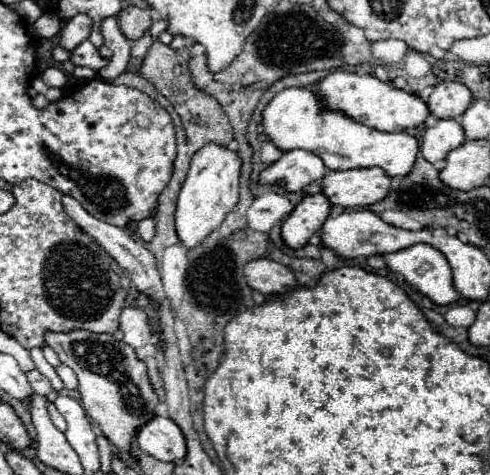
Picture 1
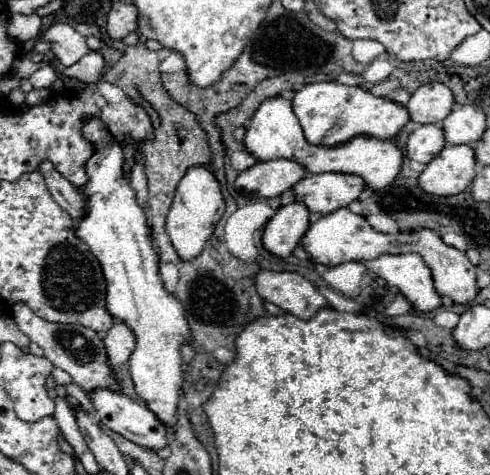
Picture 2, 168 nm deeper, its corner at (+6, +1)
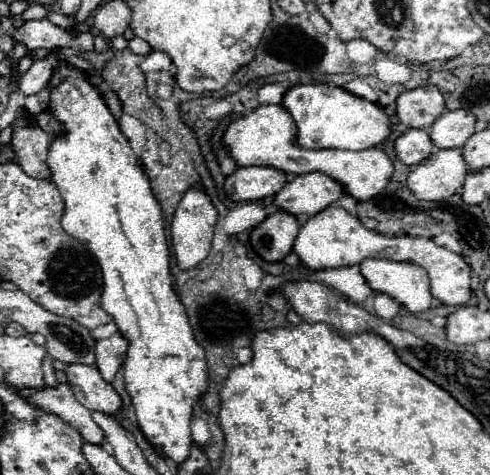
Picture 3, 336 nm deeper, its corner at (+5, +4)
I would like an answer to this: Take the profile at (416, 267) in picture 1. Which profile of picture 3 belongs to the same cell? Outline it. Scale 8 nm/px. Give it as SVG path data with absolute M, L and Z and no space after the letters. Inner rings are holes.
M365 259L359 267L373 291L387 293L411 313L421 313L431 307L429 275L423 267L409 261L387 259Z

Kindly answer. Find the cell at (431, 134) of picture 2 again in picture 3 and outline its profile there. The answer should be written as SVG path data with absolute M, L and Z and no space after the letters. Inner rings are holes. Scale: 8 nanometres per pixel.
M409 129L395 143L395 153L405 165L417 165L433 151L433 141L425 129Z

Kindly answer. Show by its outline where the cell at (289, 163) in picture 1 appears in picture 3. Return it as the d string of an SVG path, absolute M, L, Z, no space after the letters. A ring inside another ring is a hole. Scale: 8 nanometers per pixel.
M239 167L225 179L225 191L233 201L259 201L281 191L287 175L273 167Z

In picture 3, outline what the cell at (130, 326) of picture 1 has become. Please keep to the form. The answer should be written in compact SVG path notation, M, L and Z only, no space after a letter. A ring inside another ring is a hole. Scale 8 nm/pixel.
M117 331L107 339L99 339L95 345L95 355L97 355L97 369L103 375L105 381L113 381L115 373L123 365L125 353L129 349L129 341Z

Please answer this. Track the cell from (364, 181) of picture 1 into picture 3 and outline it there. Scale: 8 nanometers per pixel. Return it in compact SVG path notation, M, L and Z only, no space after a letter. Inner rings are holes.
M315 171L295 175L291 181L287 181L287 185L275 195L275 205L291 215L305 213L311 217L345 195L345 187L339 181Z

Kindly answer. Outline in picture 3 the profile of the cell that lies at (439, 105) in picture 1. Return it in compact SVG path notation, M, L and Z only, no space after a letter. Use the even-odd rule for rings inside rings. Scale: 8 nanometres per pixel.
M435 85L405 91L397 99L397 117L407 127L431 127L445 111L445 99Z

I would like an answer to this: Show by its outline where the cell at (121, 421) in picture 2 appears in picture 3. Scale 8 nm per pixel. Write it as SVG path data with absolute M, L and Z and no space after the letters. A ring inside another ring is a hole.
M79 363L69 365L67 379L77 401L89 411L105 411L107 415L115 417L123 409L119 393L109 383L105 383L105 379L101 379L97 367Z

